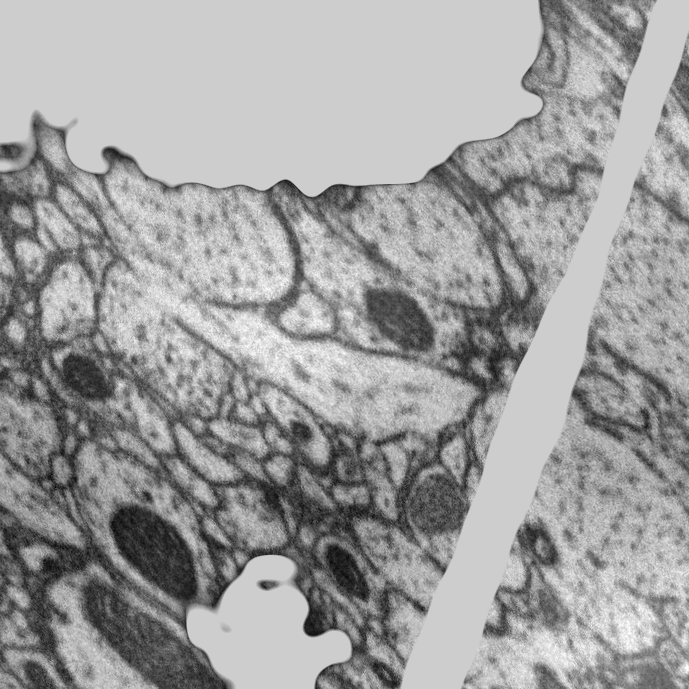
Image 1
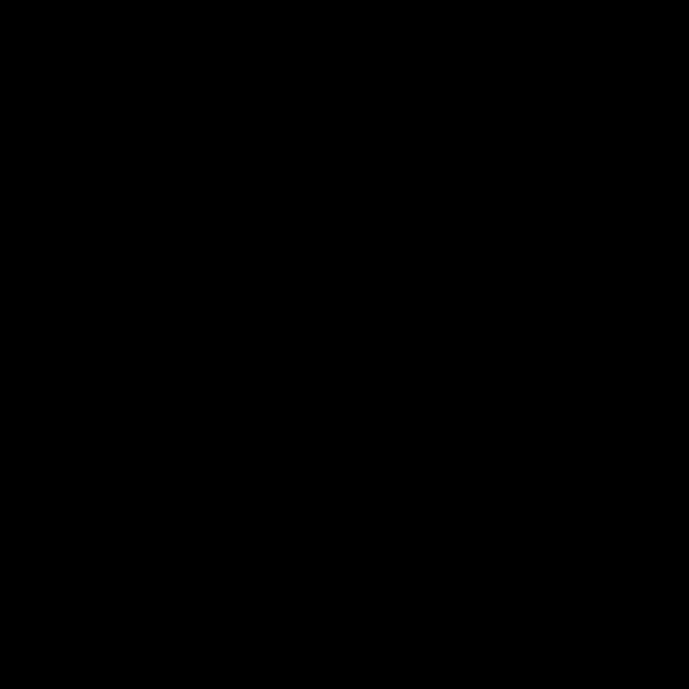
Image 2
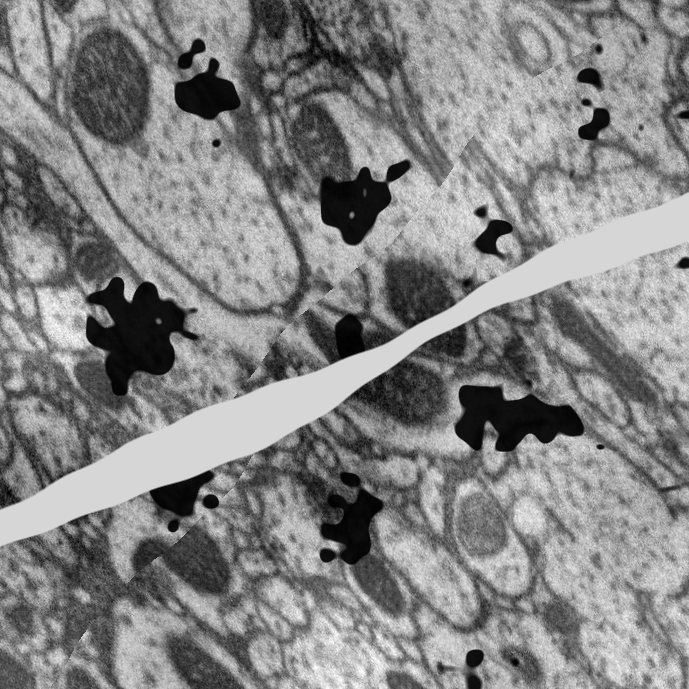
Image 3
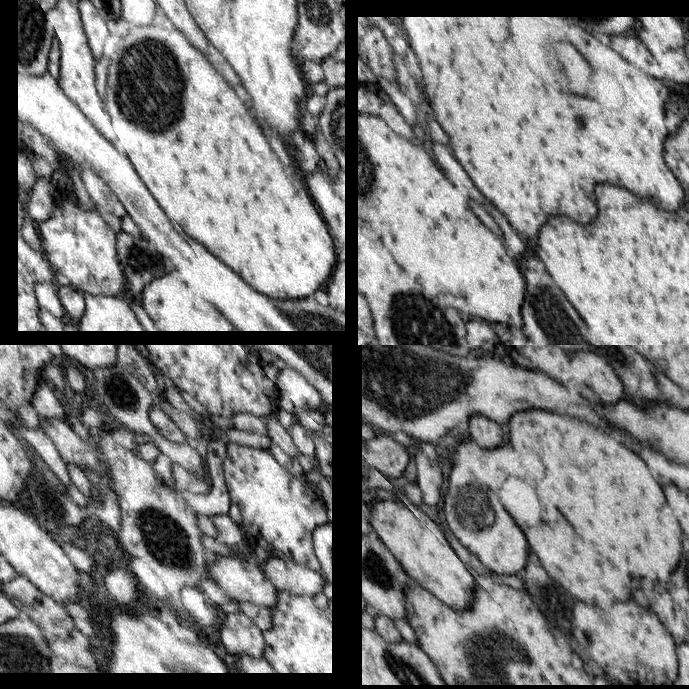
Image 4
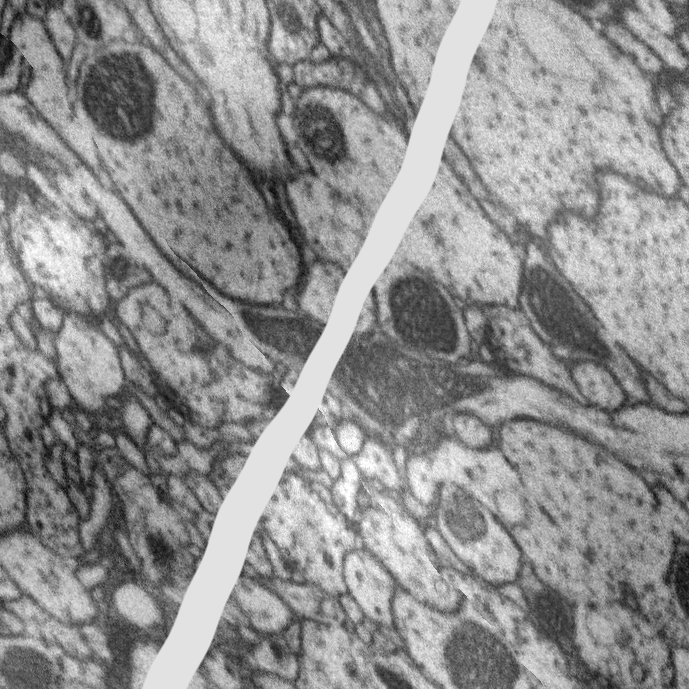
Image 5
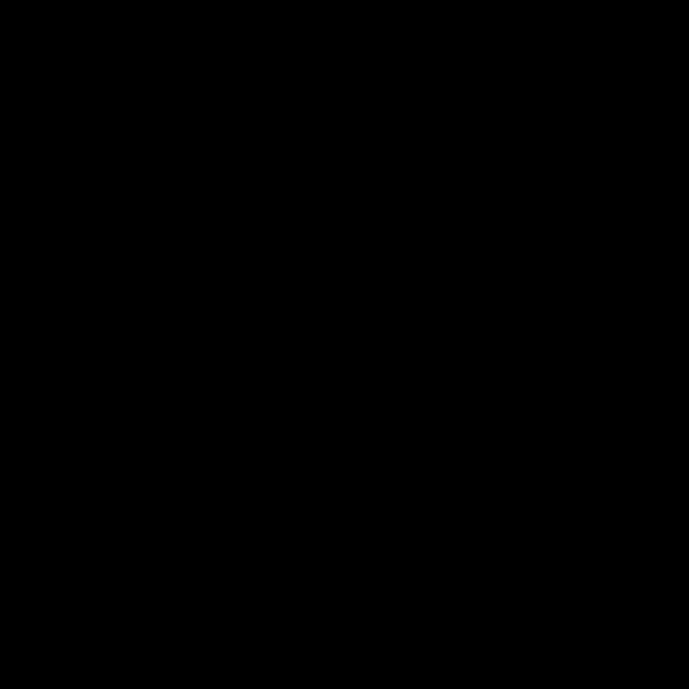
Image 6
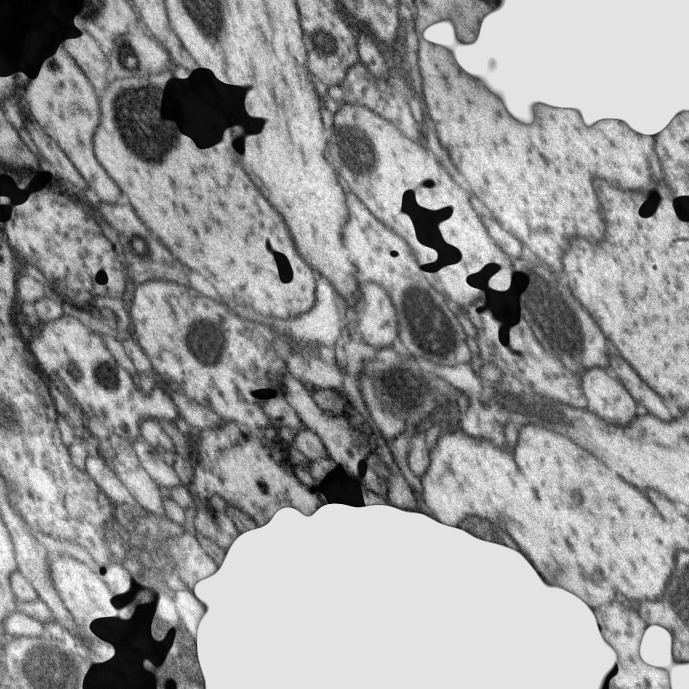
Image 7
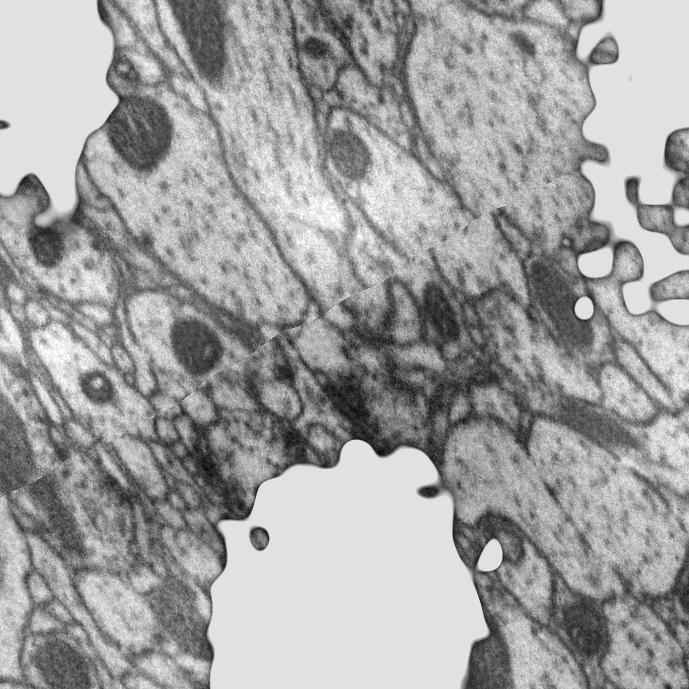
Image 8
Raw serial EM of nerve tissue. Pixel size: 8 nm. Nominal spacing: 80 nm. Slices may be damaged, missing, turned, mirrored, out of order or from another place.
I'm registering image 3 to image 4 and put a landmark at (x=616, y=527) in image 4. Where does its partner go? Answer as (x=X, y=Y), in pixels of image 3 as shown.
(x=625, y=546)

